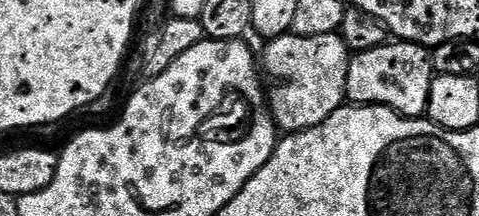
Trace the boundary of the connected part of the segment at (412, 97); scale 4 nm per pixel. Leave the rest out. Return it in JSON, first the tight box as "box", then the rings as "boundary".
{"box":[347,41,433,119],"boundary":[[[388,41],[377,49],[352,54],[347,74],[347,99],[355,105],[392,107],[408,119],[426,116],[433,72],[431,51],[416,43]]]}

